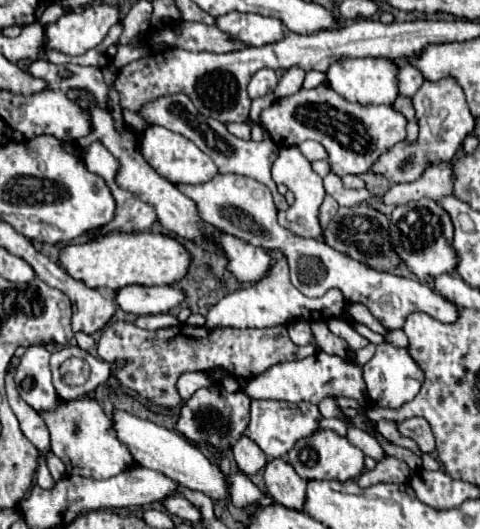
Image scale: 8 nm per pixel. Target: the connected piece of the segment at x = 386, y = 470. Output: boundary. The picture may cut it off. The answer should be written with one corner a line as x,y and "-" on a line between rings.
386,457
386,461
378,463
372,471
364,471
358,479
360,487
370,487
374,483
380,481
390,481
390,483
404,483
406,479
410,479
412,471
408,469
408,465
400,459
394,457

